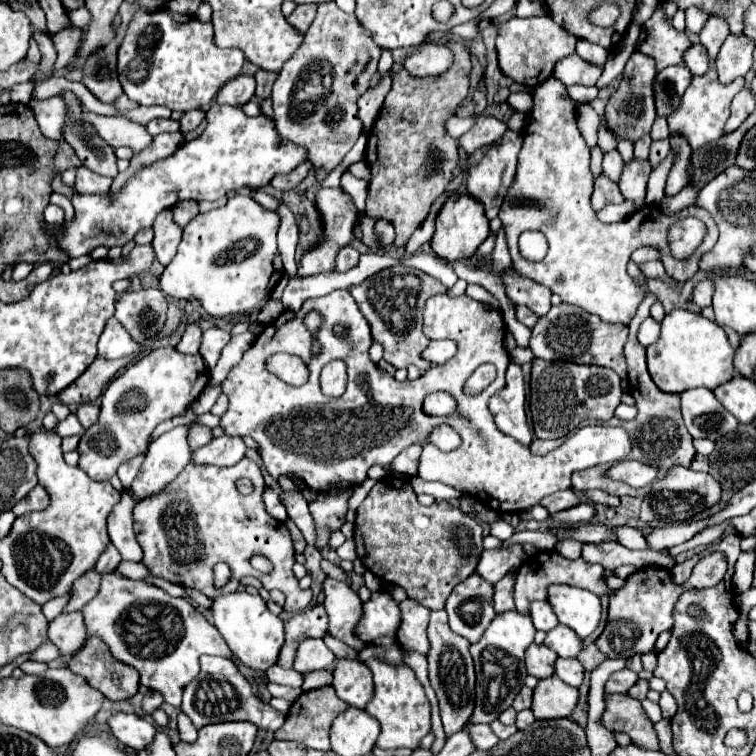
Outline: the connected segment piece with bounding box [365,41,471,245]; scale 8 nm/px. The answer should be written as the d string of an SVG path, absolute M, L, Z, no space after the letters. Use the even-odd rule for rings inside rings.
M449 41L449 49L455 55L455 61L449 71L445 71L441 77L411 77L405 69L393 75L393 89L389 91L383 109L369 131L365 159L371 167L371 183L369 183L369 195L367 195L367 207L365 213L371 217L379 217L389 221L395 227L395 245L405 245L411 233L425 221L425 217L431 211L433 201L445 191L447 183L453 179L453 169L459 163L459 145L457 141L445 131L445 119L449 115L455 115L455 109L461 105L461 101L469 93L469 73L471 73L471 55L463 43Z

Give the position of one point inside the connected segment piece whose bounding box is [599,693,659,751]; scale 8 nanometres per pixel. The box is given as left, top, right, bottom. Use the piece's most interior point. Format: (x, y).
(623, 713)

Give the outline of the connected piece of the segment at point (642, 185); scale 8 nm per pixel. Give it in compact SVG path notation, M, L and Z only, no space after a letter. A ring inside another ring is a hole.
M633 157L623 167L623 173L621 173L621 179L619 179L619 189L621 189L623 197L635 201L637 207L645 205L645 189L647 189L649 173L651 173L651 163L641 161L637 157Z

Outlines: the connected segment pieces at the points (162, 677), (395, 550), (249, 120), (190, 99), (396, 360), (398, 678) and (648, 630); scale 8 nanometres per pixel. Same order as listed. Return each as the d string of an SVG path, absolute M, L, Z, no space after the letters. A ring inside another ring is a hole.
M117 573L103 575L99 593L81 611L89 635L101 637L113 659L135 667L141 675L141 685L159 691L175 707L181 705L185 685L199 673L201 655L231 657L221 633L197 607L145 581L133 581Z
M403 477L381 479L357 509L355 545L361 563L379 579L401 585L407 595L437 611L461 579L467 579L483 551L481 525L449 501L423 507Z
M215 103L207 111L207 127L201 137L183 143L169 159L141 169L113 199L107 195L75 193L75 217L63 223L61 247L69 257L81 257L99 245L125 245L139 229L151 227L153 219L163 209L169 209L179 201L217 201L247 185L263 187L269 185L275 175L289 173L307 159L309 157L303 147L279 137L273 119L267 115L249 117L241 107Z
M139 11L127 29L125 41L119 47L119 81L129 99L139 105L163 105L171 111L191 111L203 109L217 95L217 91L233 77L241 73L245 57L235 49L219 49L213 45L213 25L199 23L191 15L171 13L171 11L155 11L145 13Z
M391 267L381 271L379 275L369 277L363 285L353 287L351 295L369 321L373 339L383 345L383 359L395 369L417 365L419 371L425 373L431 363L421 357L421 353L429 345L429 339L423 335L423 307L429 297L445 291L447 289L437 279L429 277L423 271L409 267Z
M369 659L367 667L371 669L375 677L375 695L369 701L369 707L365 709L369 715L373 715L381 725L381 735L377 739L379 749L411 749L415 751L421 743L421 739L431 731L431 707L429 699L425 697L425 691L421 683L417 681L415 673L407 665L387 665L379 659Z
M643 567L635 575L627 579L627 585L609 601L609 623L605 631L595 641L601 653L607 657L623 657L629 659L635 653L649 653L655 647L655 641L661 631L669 631L673 627L673 605L681 595L683 587L677 587L667 569L661 567Z

